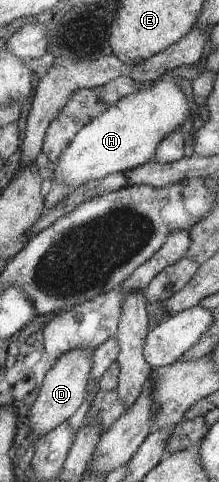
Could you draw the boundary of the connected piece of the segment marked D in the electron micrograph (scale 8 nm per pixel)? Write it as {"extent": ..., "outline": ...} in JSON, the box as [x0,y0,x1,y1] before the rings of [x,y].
{"extent":[29,348,94,436],"outline":[[[73,348],[65,352],[47,372],[38,396],[29,410],[29,428],[37,436],[46,436],[53,428],[58,428],[77,412],[87,398],[87,385],[92,377],[94,351],[89,348]]]}

